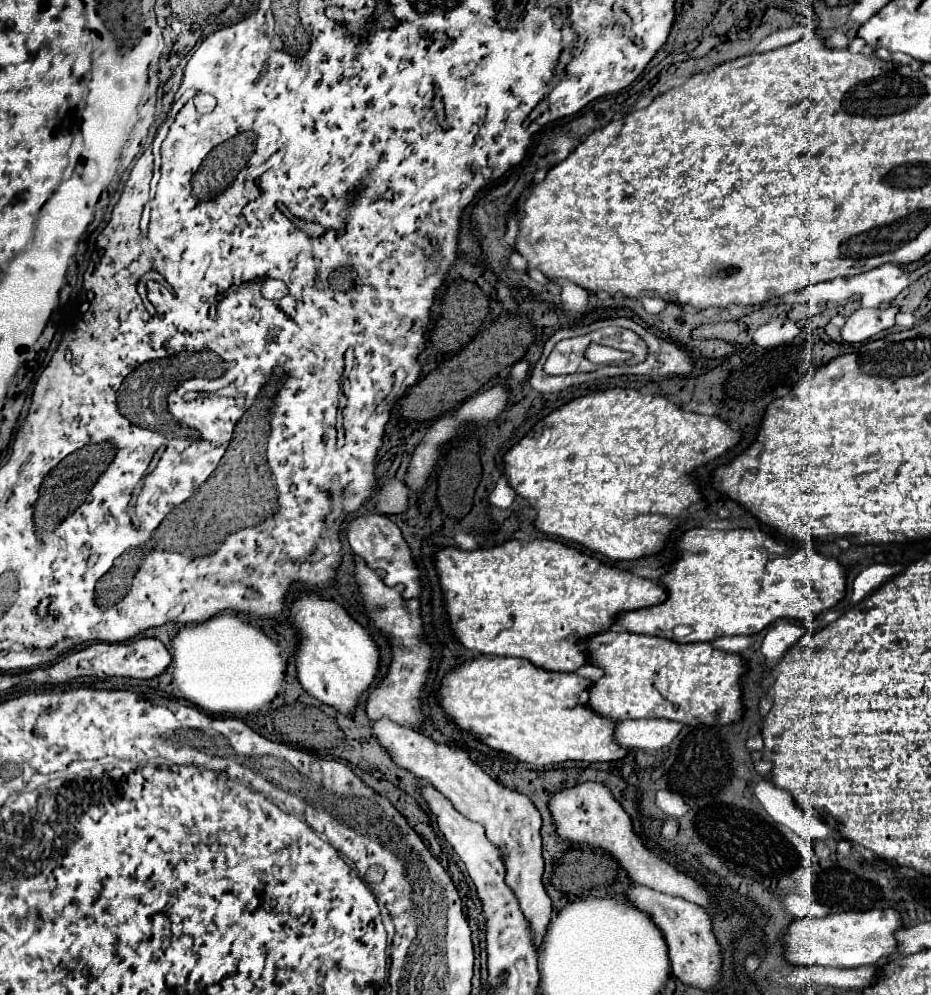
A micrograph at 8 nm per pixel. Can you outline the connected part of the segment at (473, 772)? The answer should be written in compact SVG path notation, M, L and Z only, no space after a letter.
M380 719L372 725L374 735L378 741L386 747L386 751L392 755L394 763L412 771L414 775L426 779L432 783L436 791L440 791L444 797L452 801L452 805L466 815L466 819L484 823L486 835L494 845L506 847L506 883L510 883L510 889L516 893L520 901L520 909L530 921L530 927L534 931L536 947L540 947L542 937L546 933L552 901L546 895L546 889L542 885L542 873L544 873L544 861L542 861L542 839L540 839L540 827L542 817L534 803L512 789L502 787L492 777L488 777L462 749L452 749L448 745L436 743L430 737L400 727L392 723L390 719Z

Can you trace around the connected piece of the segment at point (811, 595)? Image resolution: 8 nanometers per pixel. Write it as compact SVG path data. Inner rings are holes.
M690 529L682 535L682 539L676 543L678 555L680 559L672 565L672 571L660 579L660 583L666 587L668 591L668 599L660 605L648 607L648 609L638 609L638 611L630 611L620 615L620 619L616 619L616 625L624 625L624 629L628 629L630 633L642 633L642 635L654 635L654 637L664 637L664 639L672 639L672 641L680 641L680 643L692 643L692 641L714 641L720 637L732 637L732 635L756 635L762 629L766 629L768 625L776 623L778 619L800 619L800 621L814 621L822 611L832 609L836 603L840 603L844 599L846 593L846 571L844 567L834 559L834 557L824 557L820 555L815 549L798 549L794 551L792 547L780 543L778 539L774 539L772 535L764 533L762 529L738 529L738 531L712 531L712 529ZM678 625L688 625L692 629L690 635L686 637L676 637L674 629Z

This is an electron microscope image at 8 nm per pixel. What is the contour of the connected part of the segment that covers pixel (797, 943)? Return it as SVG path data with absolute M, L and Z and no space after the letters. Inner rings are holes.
M888 909L832 913L828 917L796 919L786 933L786 959L794 965L822 965L822 967L862 967L888 961L898 951L896 933L904 927L902 915Z

